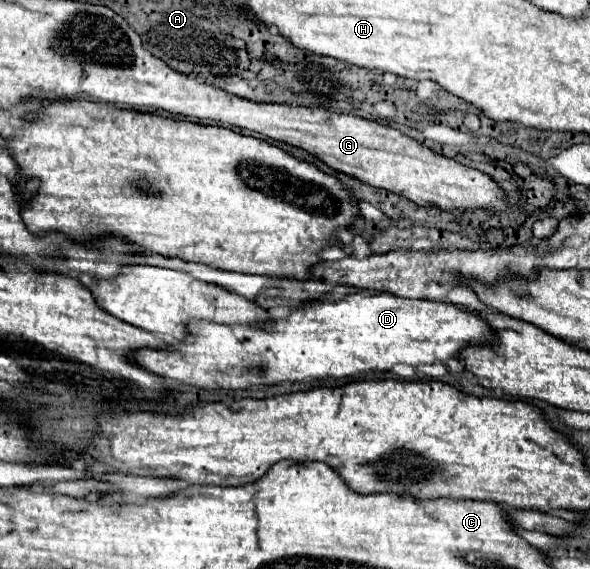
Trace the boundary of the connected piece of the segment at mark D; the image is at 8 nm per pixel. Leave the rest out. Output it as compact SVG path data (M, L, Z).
M361 291L355 295L349 295L345 299L333 301L333 303L315 303L315 305L303 305L301 309L293 309L289 317L285 319L273 319L273 329L253 329L253 325L217 325L213 321L193 321L193 325L189 325L189 337L185 337L185 341L181 341L179 345L169 345L163 349L139 349L137 353L133 353L133 361L135 365L139 365L141 369L149 369L151 373L157 373L163 379L169 381L177 381L177 383L185 383L185 385L193 385L197 389L205 389L205 391L237 391L237 389L251 389L251 387L259 387L259 385L279 385L283 381L307 381L307 379L341 379L341 377L355 377L359 373L369 373L369 371L389 371L393 369L397 363L405 363L411 367L417 365L427 365L427 363L445 363L447 359L453 359L465 345L475 343L475 341L491 341L493 333L489 329L489 325L479 319L473 313L467 313L465 307L453 305L453 303L443 303L443 301L425 301L425 299L401 299L401 297L393 297L387 293L373 293L373 291Z

